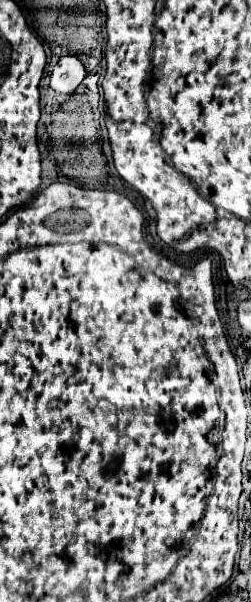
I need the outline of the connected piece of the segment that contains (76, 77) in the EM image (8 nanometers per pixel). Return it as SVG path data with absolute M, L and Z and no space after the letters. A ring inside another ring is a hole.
M61 56L51 74L51 88L55 92L71 94L85 78L85 68L77 56Z

